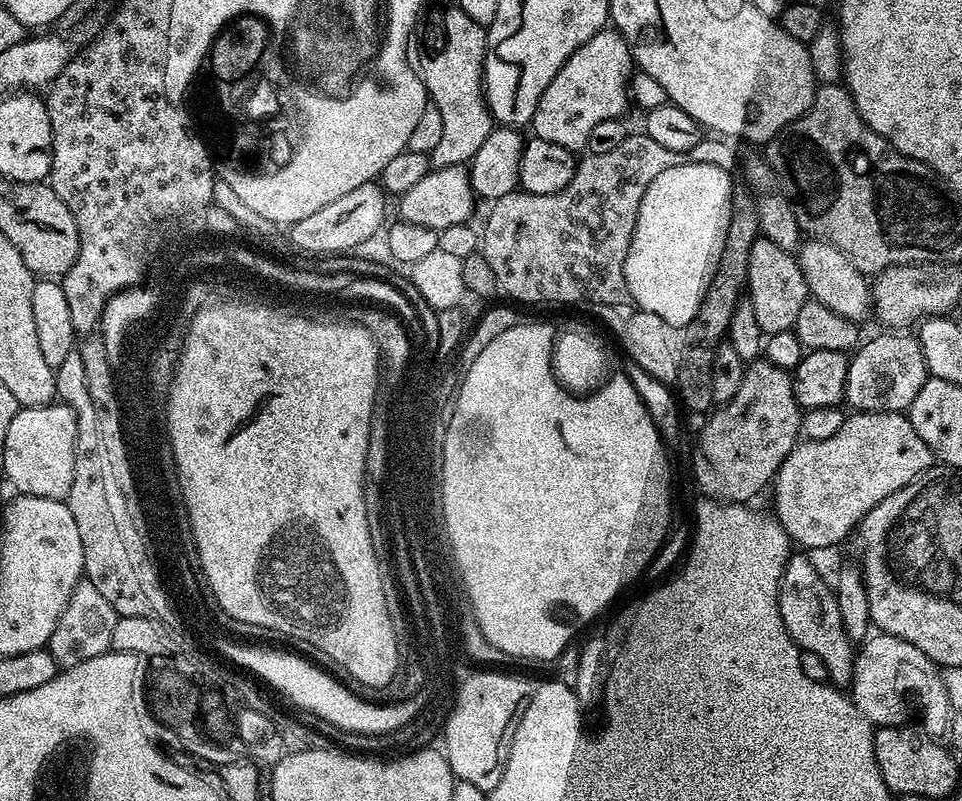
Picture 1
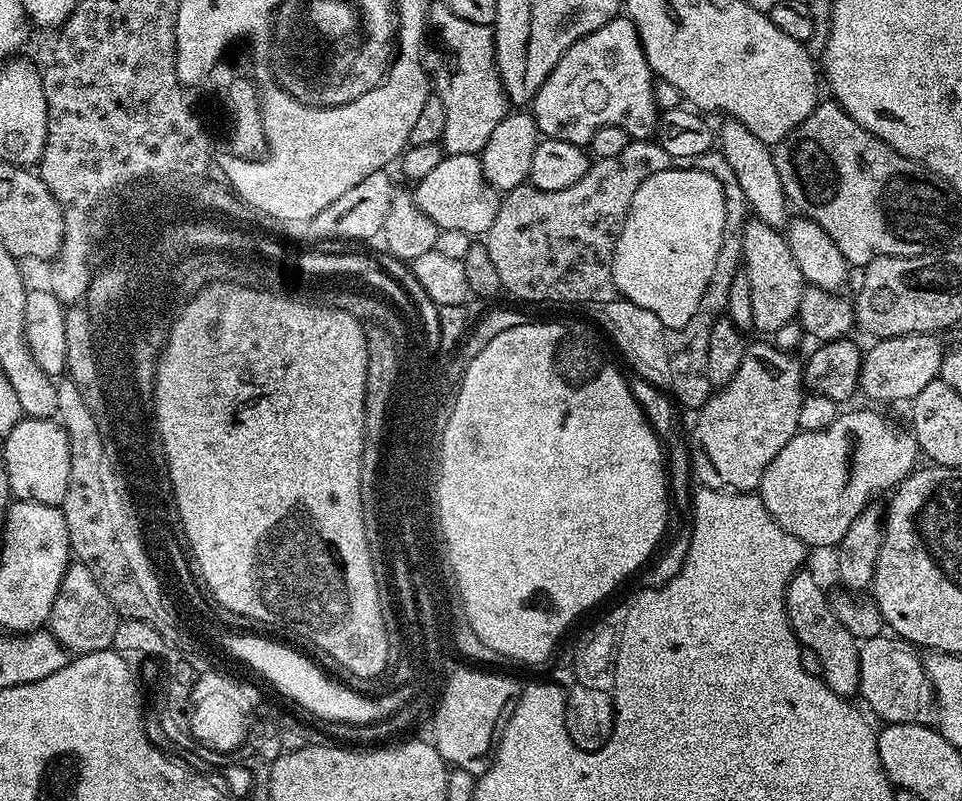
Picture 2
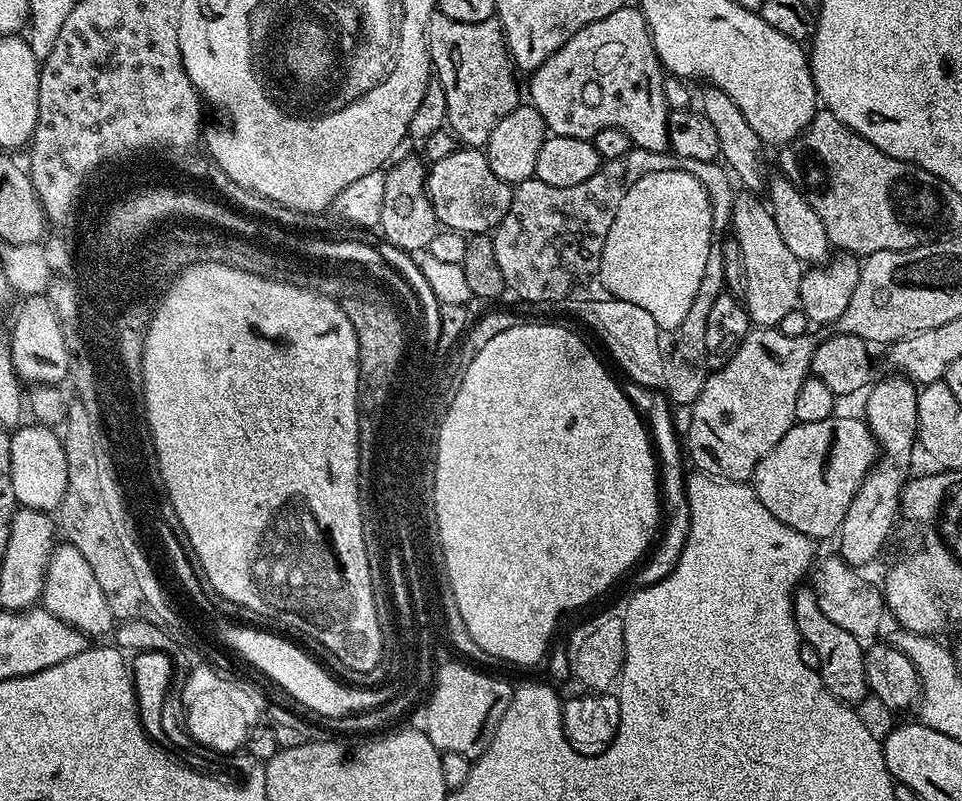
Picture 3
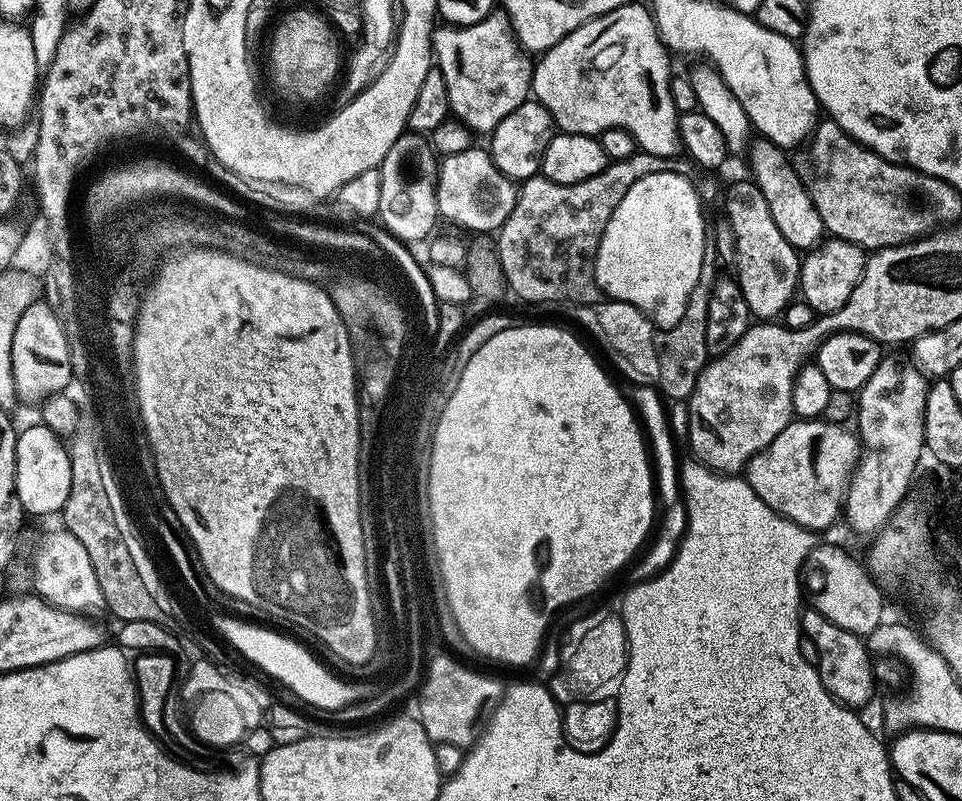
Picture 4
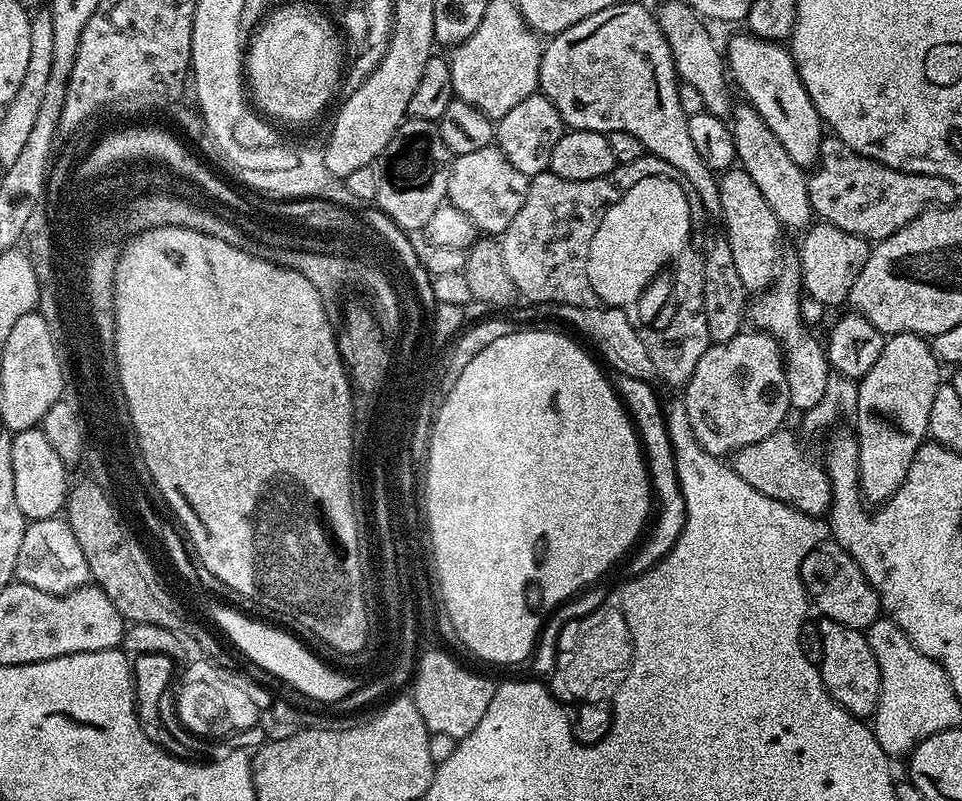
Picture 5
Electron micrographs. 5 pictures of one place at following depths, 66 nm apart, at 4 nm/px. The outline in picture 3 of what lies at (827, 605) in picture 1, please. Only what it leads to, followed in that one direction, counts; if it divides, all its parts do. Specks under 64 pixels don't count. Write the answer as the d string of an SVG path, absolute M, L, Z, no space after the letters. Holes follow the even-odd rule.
M797 587L796 595L792 598L794 618L800 631L801 641L812 644L814 650L818 650L819 673L826 690L830 690L830 694L834 694L834 698L838 698L844 704L859 705L859 700L864 695L868 696L870 692L864 665L865 645L856 639L854 634L847 633L837 623L830 622L819 609L819 602L816 601L817 593L812 588L810 590L804 587Z

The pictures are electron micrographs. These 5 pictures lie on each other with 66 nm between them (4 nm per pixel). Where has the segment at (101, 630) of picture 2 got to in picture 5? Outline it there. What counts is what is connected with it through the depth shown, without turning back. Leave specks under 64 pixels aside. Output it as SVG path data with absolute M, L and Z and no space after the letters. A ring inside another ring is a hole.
M51 516L45 520L29 520L25 523L22 546L18 546L15 579L55 596L64 596L89 583L86 554L82 554L82 546L78 546L78 538L74 538L74 530L70 530L67 519Z

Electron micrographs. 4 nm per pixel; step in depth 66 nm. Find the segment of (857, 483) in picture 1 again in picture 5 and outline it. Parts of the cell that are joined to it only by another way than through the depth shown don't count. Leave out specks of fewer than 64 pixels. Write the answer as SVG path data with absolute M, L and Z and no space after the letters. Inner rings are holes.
M779 430L761 441L738 449L731 457L732 469L750 482L758 494L766 494L783 504L791 504L799 512L808 516L823 517L832 503L832 486L828 481L828 471L819 459L816 460L799 444L795 431Z

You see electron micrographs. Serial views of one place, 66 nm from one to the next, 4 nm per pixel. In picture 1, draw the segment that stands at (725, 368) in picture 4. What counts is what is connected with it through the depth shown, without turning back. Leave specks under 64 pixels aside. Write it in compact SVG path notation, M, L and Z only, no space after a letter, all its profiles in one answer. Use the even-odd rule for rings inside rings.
M760 358L744 371L742 385L728 404L715 409L708 417L694 452L694 476L702 493L709 499L725 503L747 503L758 491L775 479L775 474L800 436L802 409L794 398L791 373Z

